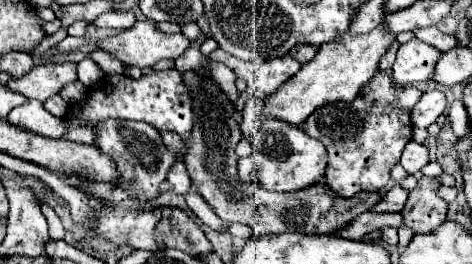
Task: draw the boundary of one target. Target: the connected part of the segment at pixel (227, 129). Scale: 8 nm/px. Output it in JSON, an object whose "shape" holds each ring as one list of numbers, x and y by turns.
{"shape":[[188,70,182,74,184,84,192,96,192,108,196,114,196,122,190,138,184,140,182,160,186,164,188,176,196,190,204,196,204,200,212,206,212,210,226,222,244,222,250,226,254,236,262,234,282,234,282,232,298,232,298,234,336,234,348,222,352,222,362,212,372,210,380,202,380,194,360,192,352,198,342,198,328,184,318,182,304,190,296,192,268,192,260,184,246,184,238,178,236,162,236,146,242,138,236,108,228,100,228,96,220,90,220,86,200,74,198,70]]}

